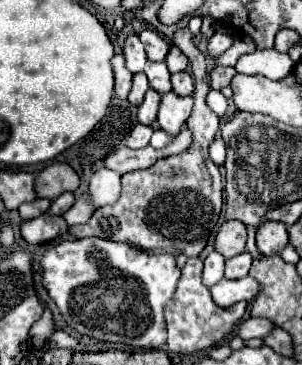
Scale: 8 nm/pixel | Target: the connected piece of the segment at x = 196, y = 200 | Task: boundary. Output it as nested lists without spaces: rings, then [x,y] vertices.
[[[188,27],[174,33],[174,45],[190,59],[192,77],[196,81],[194,111],[188,119],[192,145],[186,153],[158,159],[156,165],[150,169],[122,175],[120,199],[114,205],[96,209],[84,225],[70,227],[72,237],[102,237],[130,243],[152,253],[184,253],[186,257],[198,257],[200,251],[206,247],[214,223],[218,221],[218,215],[222,211],[220,171],[208,155],[208,147],[216,139],[216,133],[220,129],[220,117],[206,105],[206,95],[210,91],[206,57],[196,49]]]

